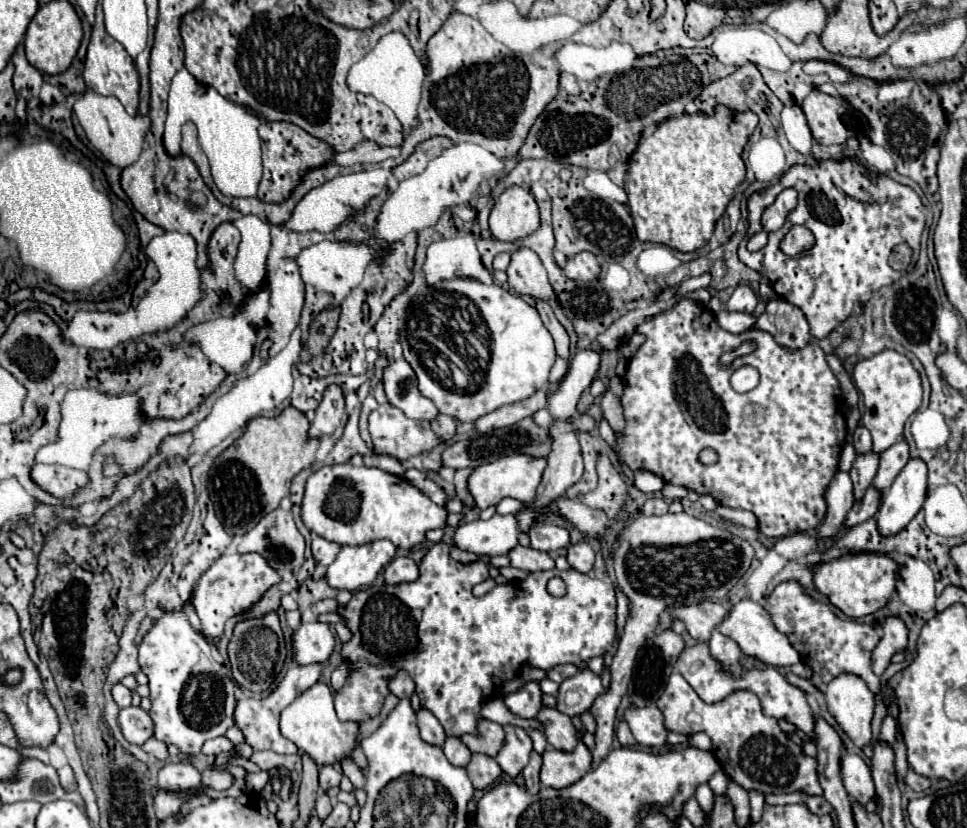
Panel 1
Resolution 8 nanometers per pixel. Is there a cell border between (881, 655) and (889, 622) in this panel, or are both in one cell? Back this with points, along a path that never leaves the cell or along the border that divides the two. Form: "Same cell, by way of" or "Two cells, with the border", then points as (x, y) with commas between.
Same cell, by way of (883, 651)

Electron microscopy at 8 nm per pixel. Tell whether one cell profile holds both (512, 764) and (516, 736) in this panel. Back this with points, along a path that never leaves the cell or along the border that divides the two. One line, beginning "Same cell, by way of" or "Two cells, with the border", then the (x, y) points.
Same cell, by way of (509, 750)

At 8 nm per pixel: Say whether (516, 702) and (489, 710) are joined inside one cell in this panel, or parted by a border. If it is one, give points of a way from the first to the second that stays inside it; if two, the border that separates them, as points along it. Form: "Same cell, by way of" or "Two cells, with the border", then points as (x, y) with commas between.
Two cells, with the border (502, 695), (506, 707), (514, 715), (528, 720), (536, 718)

